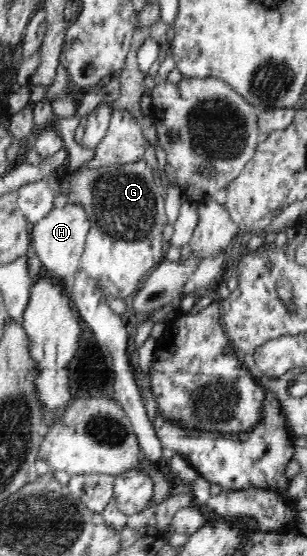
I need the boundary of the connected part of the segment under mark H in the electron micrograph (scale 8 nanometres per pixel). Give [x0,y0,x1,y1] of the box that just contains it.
[31,202,90,288]

